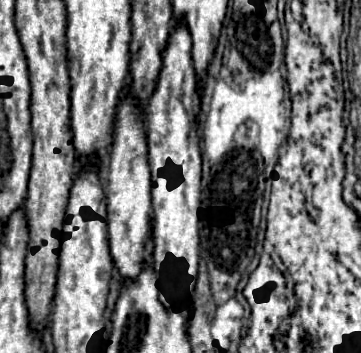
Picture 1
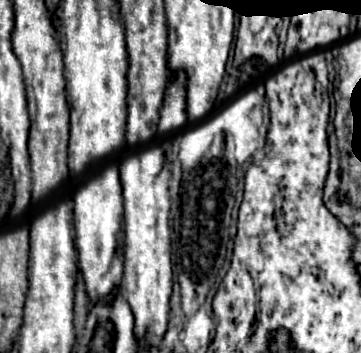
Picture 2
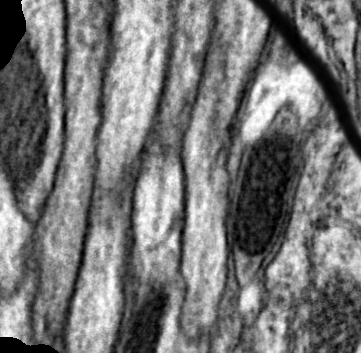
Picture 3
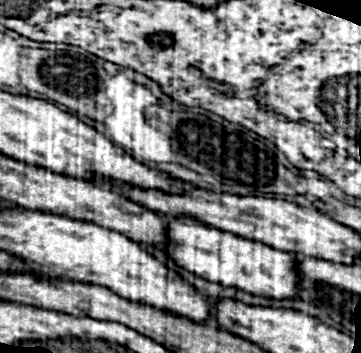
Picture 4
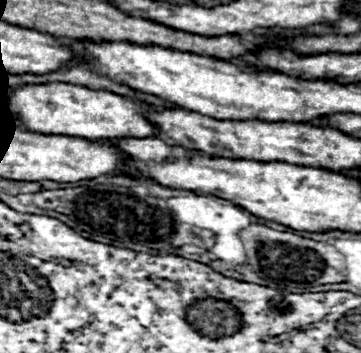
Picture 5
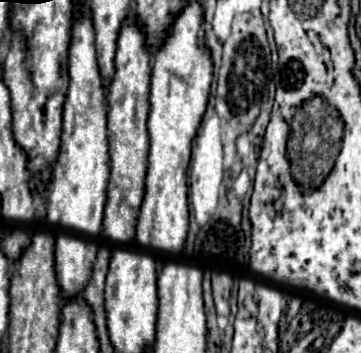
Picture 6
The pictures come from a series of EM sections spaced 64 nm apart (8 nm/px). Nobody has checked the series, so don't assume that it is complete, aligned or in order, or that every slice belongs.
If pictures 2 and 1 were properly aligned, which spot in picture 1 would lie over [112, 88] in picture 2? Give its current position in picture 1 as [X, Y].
[113, 58]

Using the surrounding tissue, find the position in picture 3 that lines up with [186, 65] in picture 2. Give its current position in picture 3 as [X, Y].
[238, 0]

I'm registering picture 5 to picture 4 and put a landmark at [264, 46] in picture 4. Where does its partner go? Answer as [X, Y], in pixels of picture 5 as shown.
[110, 332]

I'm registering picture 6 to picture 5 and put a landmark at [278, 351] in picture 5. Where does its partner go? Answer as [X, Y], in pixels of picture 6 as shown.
[340, 68]

